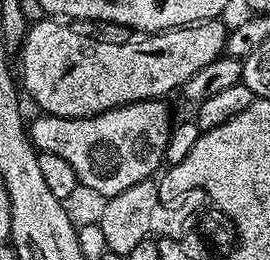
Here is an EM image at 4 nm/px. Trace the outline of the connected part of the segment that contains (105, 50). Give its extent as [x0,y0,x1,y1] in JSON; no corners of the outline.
[18,18,229,118]

